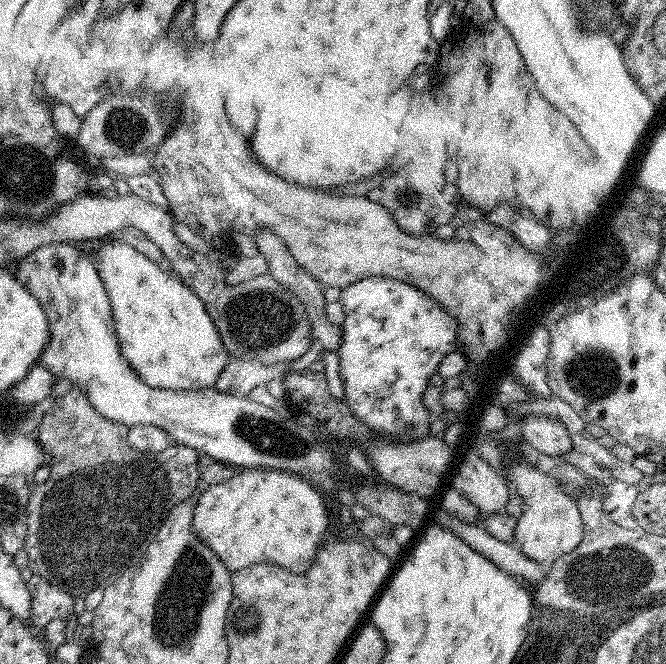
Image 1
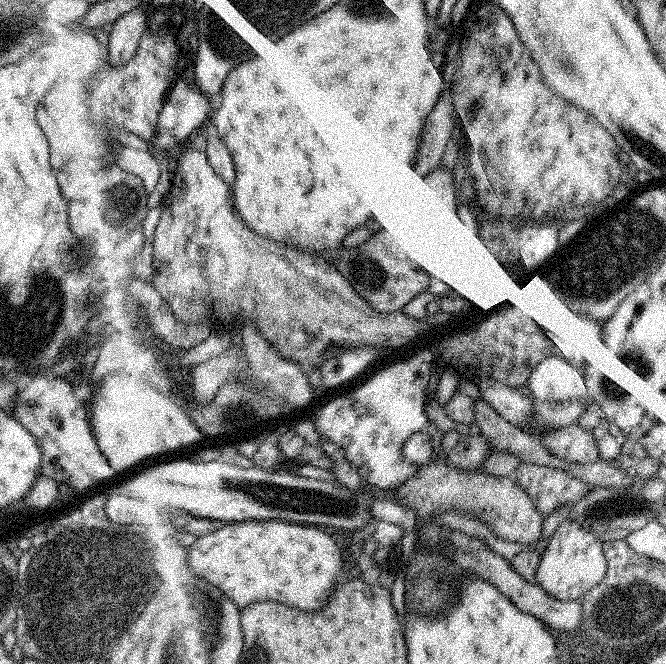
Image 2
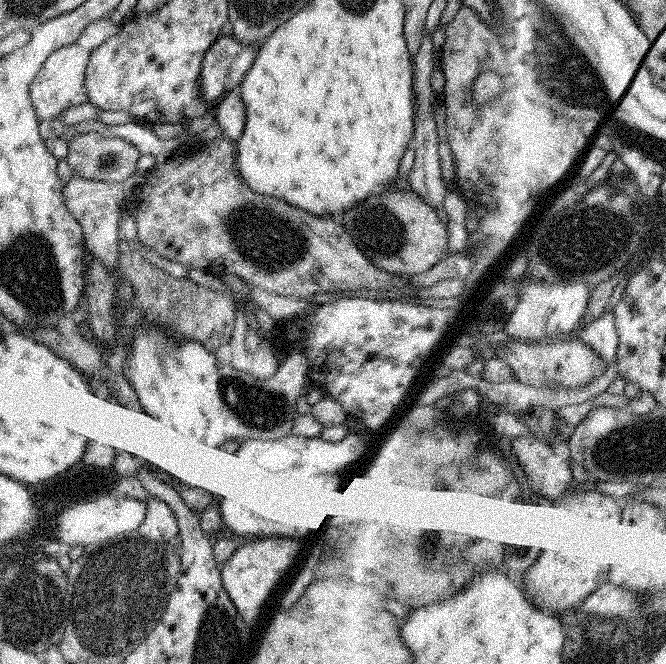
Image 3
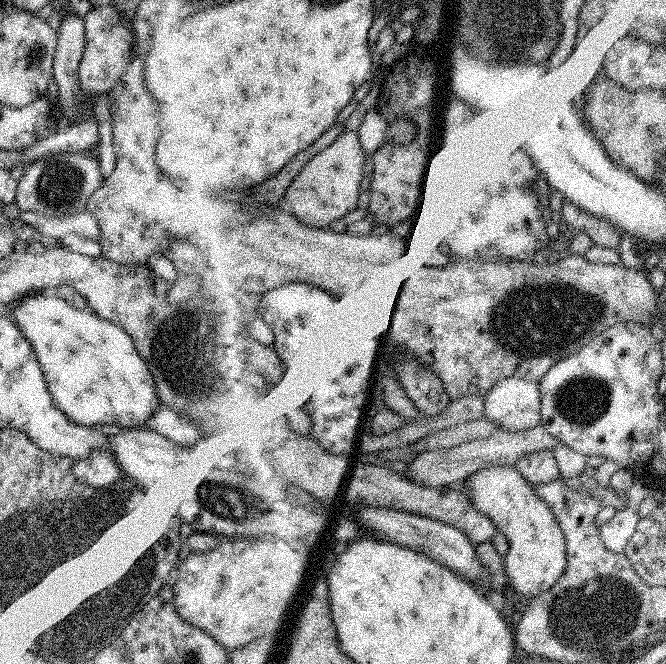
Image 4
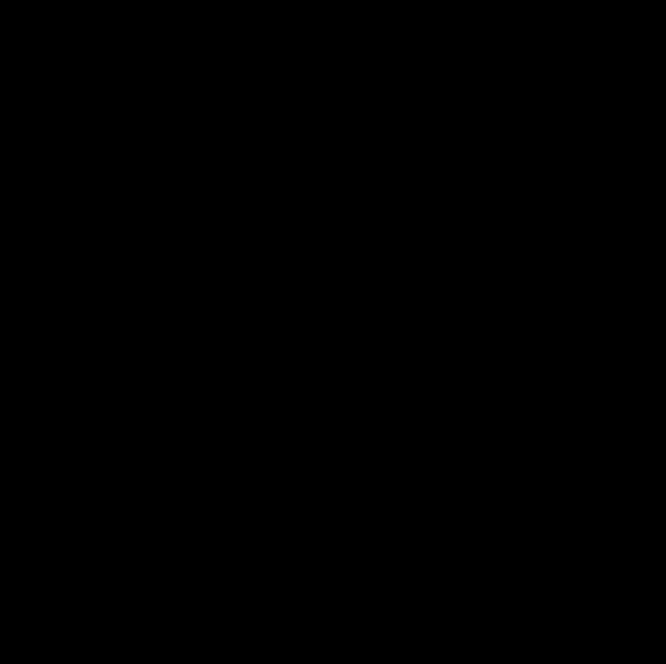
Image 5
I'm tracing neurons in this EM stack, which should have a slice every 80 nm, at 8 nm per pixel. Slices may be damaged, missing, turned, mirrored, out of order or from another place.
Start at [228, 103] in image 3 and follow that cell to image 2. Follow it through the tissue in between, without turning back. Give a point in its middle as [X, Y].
[219, 154]

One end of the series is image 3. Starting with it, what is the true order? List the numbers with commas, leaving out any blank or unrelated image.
3, 2, 1, 4

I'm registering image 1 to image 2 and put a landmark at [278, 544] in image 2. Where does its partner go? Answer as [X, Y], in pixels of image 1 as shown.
[280, 501]

